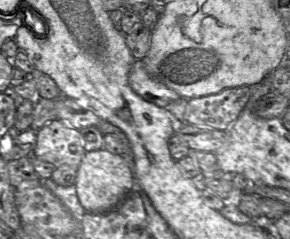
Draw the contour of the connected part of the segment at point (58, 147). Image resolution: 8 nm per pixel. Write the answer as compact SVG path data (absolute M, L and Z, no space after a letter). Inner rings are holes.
M55 119L37 131L36 146L32 155L52 164L79 167L86 150L81 131Z

